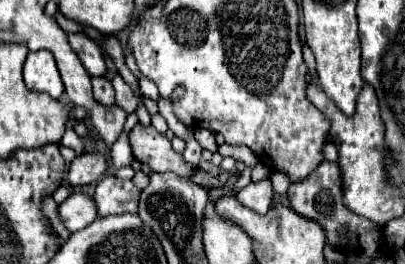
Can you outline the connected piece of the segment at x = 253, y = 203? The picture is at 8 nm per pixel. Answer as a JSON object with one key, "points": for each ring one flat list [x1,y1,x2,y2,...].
{"points":[[262,180,262,182,252,182,246,188,242,188,236,198,250,210,258,212,258,214,266,214,272,208,274,202,274,192,272,192,272,184,270,180]]}

